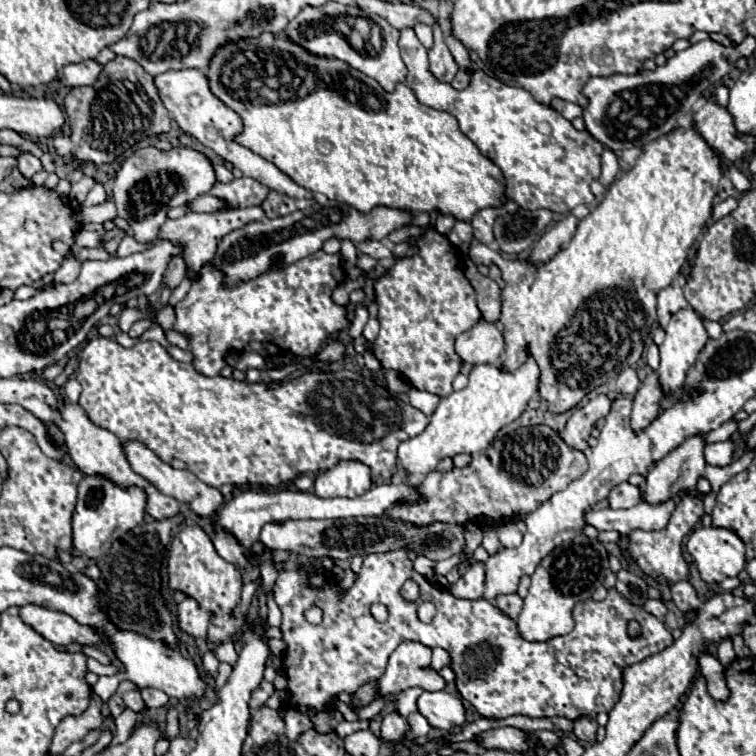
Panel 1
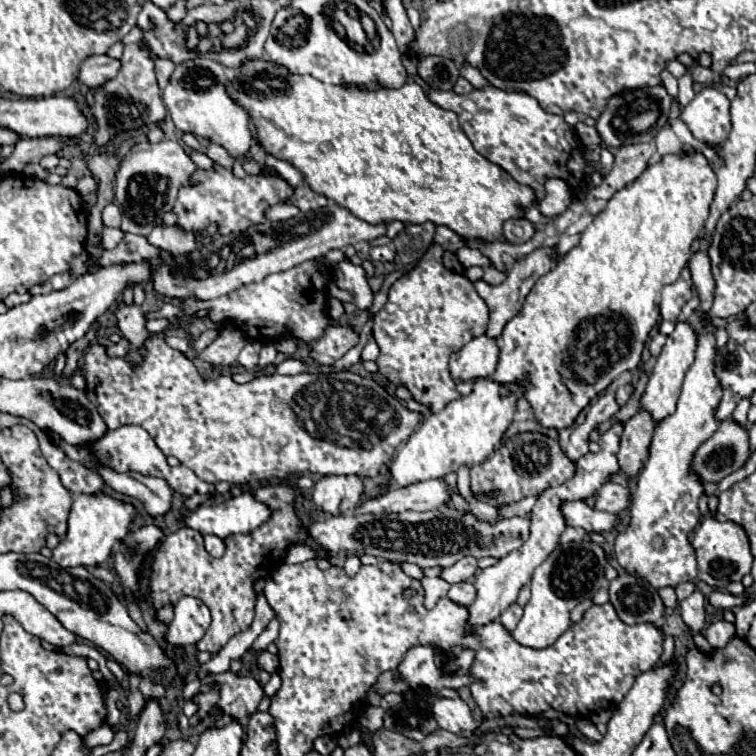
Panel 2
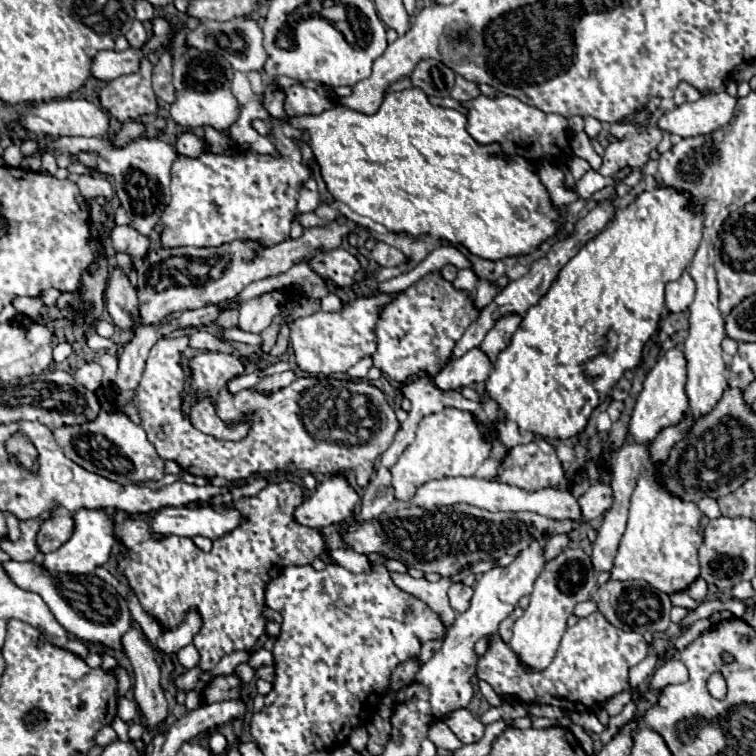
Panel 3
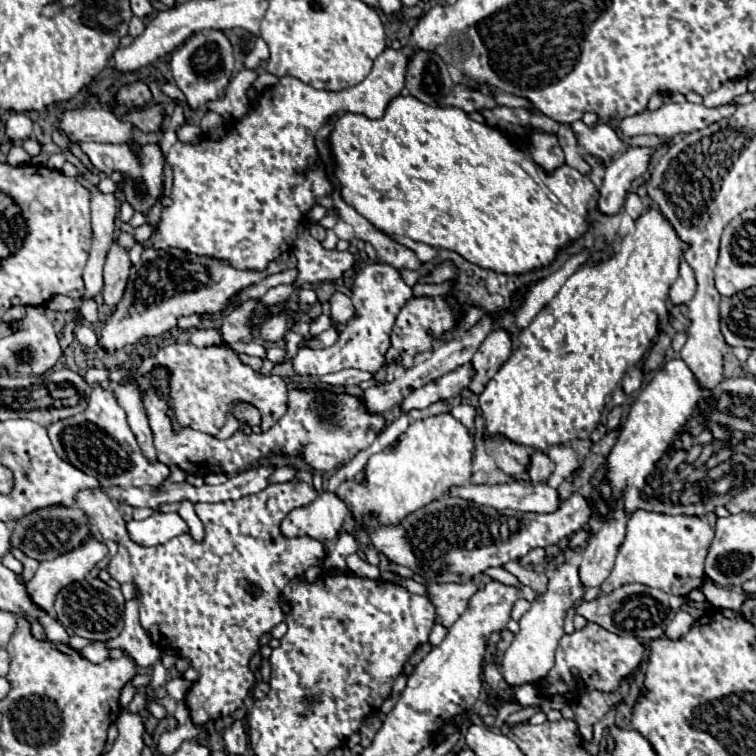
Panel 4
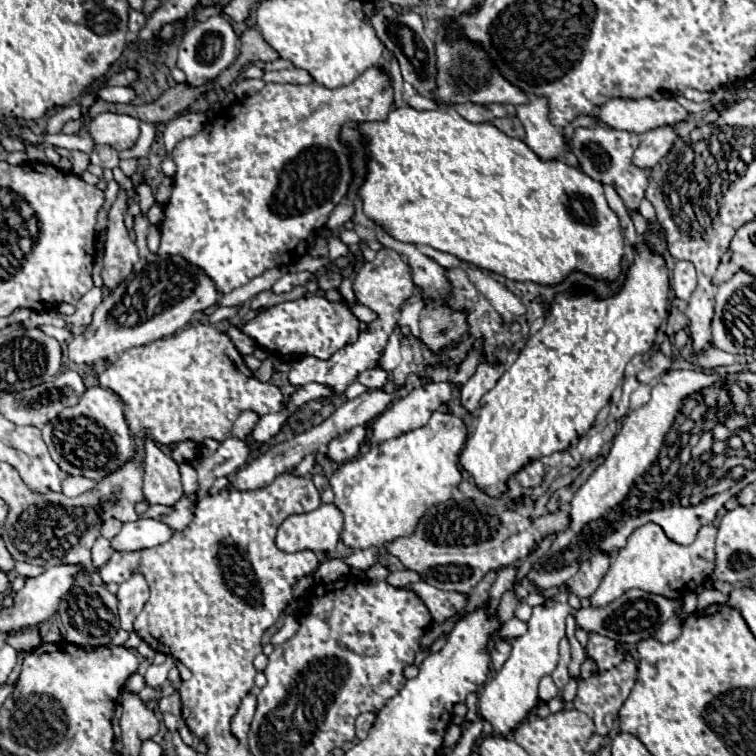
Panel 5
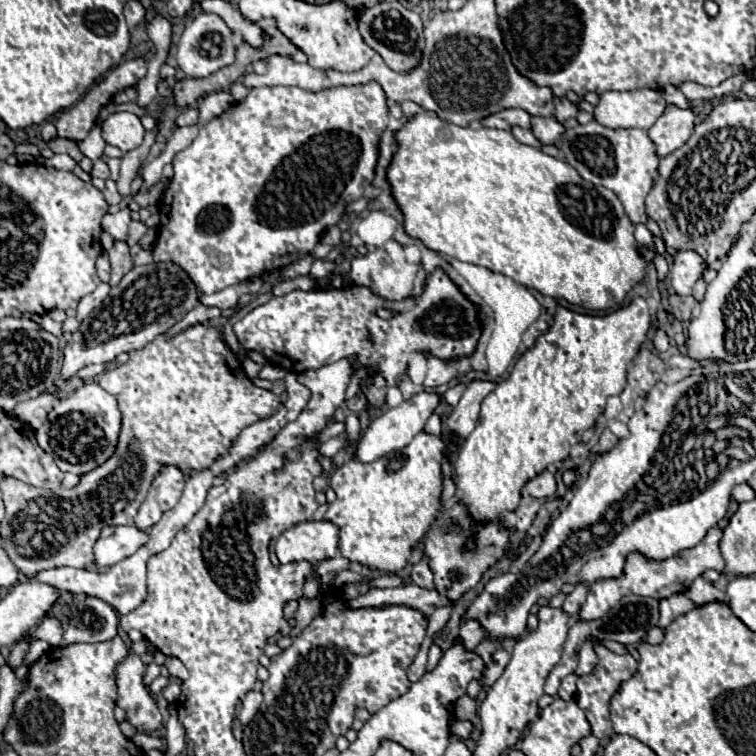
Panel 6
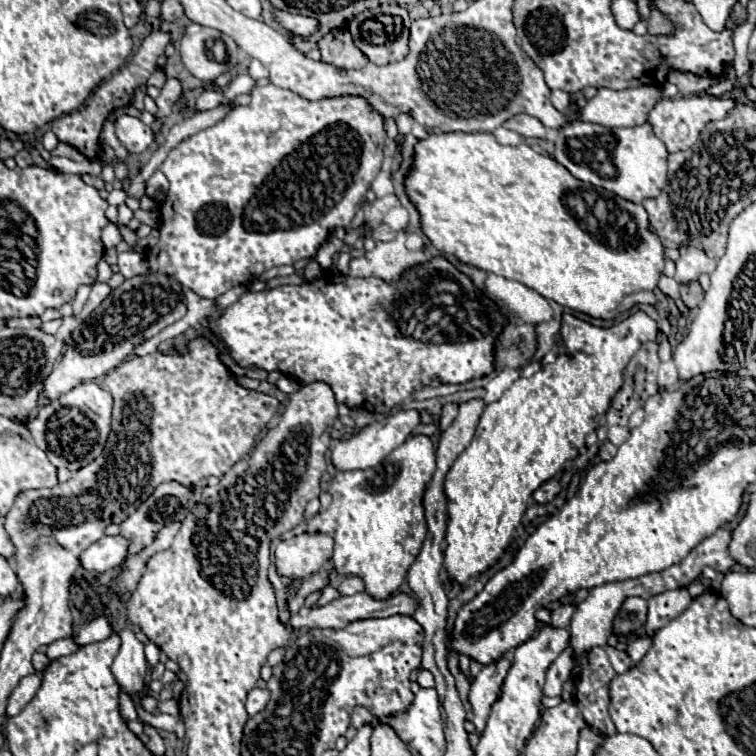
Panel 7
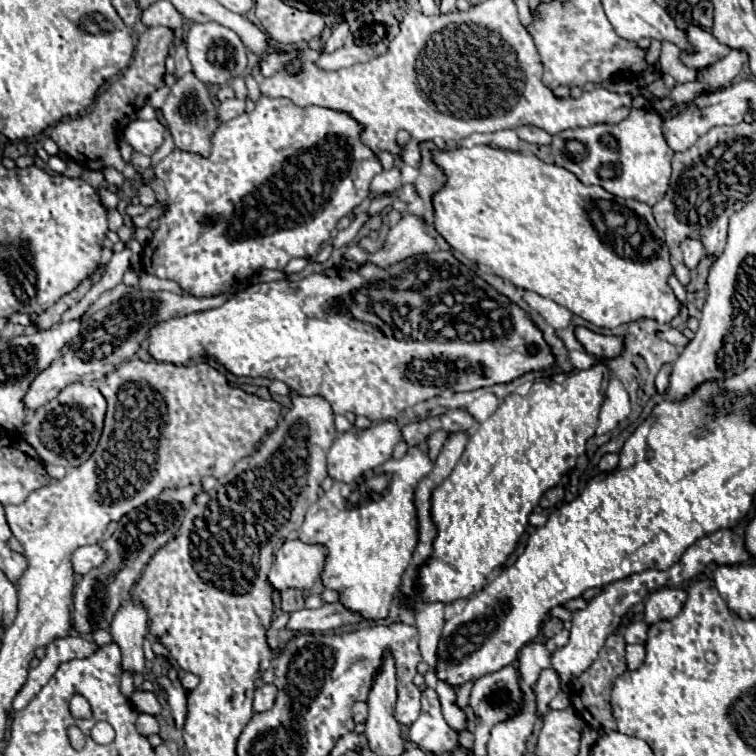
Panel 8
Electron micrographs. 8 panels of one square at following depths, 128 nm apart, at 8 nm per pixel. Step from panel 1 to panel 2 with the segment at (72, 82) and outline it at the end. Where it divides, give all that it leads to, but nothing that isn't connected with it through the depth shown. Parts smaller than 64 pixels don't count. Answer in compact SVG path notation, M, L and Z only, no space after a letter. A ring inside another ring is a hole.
M106 54L102 56L90 56L82 62L80 66L80 76L78 80L90 88L98 88L112 80L120 72L120 60L114 60Z

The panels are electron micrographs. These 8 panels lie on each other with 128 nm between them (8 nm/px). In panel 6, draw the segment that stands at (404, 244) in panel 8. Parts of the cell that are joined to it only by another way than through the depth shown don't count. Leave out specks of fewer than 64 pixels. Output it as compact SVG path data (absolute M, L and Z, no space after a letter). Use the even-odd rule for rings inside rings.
M390 240L384 248L376 248L376 250L368 252L366 256L354 258L350 278L354 280L354 284L368 286L376 294L380 294L380 296L384 296L388 300L402 300L412 292L412 284L414 284L414 280L418 276L418 270L420 270L420 264L406 262L402 244L398 244L396 240Z

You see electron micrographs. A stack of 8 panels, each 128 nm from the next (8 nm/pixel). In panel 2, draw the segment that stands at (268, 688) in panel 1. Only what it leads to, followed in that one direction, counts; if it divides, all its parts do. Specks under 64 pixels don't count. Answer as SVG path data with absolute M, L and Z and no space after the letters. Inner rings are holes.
M224 672L214 676L214 680L222 686L222 694L218 704L214 706L214 712L218 712L220 706L220 712L232 716L234 720L242 720L256 712L262 700L262 686L254 678Z

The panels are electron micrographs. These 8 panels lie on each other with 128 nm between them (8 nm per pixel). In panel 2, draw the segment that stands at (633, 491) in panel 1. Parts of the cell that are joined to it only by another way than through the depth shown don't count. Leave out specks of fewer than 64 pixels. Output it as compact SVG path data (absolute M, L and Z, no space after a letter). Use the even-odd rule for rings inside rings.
M606 482L600 486L600 490L596 492L596 502L594 502L594 510L604 510L604 512L622 512L624 508L628 508L628 488L620 486L620 484L612 484Z

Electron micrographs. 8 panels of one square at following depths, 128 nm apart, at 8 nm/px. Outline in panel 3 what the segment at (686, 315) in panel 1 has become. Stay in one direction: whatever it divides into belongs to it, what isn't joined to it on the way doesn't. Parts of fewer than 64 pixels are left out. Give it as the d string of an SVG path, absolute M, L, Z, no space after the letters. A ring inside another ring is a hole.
M672 348L656 362L656 366L646 376L644 390L640 392L630 418L630 426L628 426L630 440L636 444L650 446L654 438L660 434L660 430L682 422L684 414L688 412L688 396L684 388L686 388L686 360L682 350Z

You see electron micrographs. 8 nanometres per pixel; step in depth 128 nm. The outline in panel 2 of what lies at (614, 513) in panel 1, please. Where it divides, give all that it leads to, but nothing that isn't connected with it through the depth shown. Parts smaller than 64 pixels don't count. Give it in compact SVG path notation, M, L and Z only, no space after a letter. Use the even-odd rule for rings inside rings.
M564 502L562 514L568 526L580 526L586 532L606 532L618 524L618 516L610 512L592 510L586 502Z

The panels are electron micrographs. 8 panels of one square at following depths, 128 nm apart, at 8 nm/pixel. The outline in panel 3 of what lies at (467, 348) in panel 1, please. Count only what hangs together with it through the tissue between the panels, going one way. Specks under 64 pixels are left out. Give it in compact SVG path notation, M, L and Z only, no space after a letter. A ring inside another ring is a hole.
M472 348L462 358L452 358L434 378L434 386L438 390L460 390L464 386L484 382L492 372L492 364L488 356L480 352L480 348Z

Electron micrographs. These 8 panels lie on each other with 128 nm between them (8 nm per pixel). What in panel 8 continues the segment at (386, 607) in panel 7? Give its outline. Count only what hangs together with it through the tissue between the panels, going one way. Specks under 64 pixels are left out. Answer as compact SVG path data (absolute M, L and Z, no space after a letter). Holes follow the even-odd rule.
M336 602L336 604L324 604L318 610L292 612L286 628L294 632L326 632L354 622L362 622L360 616L348 612L340 602Z

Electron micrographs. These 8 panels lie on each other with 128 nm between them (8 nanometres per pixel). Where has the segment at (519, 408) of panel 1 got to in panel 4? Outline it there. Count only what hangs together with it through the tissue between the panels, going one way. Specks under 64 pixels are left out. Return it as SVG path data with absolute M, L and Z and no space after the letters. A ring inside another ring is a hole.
M452 414L412 420L408 430L396 438L394 446L386 446L382 452L370 456L364 478L360 482L344 480L336 488L336 496L350 508L356 532L396 526L410 512L448 494L450 488L470 484L472 446L472 434ZM374 514L376 518L372 518Z

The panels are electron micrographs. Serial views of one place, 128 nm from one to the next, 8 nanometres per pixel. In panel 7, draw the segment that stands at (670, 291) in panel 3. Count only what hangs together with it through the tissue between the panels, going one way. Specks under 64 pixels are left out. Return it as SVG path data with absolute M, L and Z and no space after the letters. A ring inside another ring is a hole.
M682 246L680 258L676 260L676 274L674 278L678 282L690 282L696 280L700 274L710 274L714 270L714 260L710 260L700 248L694 246Z

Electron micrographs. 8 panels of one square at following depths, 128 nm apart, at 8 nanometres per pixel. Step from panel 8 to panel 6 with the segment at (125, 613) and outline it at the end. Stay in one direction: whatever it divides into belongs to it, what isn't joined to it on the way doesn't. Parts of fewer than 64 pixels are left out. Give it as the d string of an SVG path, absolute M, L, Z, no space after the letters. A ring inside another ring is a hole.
M145 640L134 642L128 648L128 656L116 666L116 684L118 684L116 704L126 710L128 722L132 722L136 730L144 734L158 730L162 724L160 710L142 682L146 666L140 655L147 652Z

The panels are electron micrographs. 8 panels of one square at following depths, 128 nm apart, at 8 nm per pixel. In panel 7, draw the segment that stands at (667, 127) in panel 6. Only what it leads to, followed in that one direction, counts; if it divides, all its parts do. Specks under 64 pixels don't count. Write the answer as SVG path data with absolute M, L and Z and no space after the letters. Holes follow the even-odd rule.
M692 94L692 96L676 96L676 98L662 98L658 100L658 104L650 110L650 116L648 116L648 122L652 124L654 128L654 134L666 144L668 152L678 152L678 150L688 150L702 134L702 130L706 128L708 122L714 122L714 120L722 120L726 118L732 108L736 106L738 102L734 98L716 98L716 96L698 96L698 94Z

